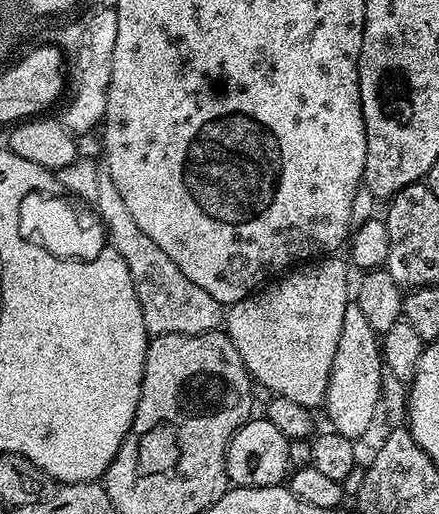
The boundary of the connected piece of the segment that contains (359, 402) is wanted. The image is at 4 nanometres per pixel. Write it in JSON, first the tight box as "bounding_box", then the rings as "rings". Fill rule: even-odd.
{"bounding_box":[323,303,386,439],"rings":[[[355,303],[346,307],[346,315],[342,315],[342,331],[338,335],[338,351],[334,351],[334,363],[328,376],[328,386],[324,392],[323,412],[328,412],[328,421],[333,430],[353,439],[360,436],[372,425],[376,417],[376,408],[380,405],[380,388],[384,385],[386,370],[384,367],[384,355],[382,352],[382,341],[370,327],[369,321],[362,316],[362,311]]]}

